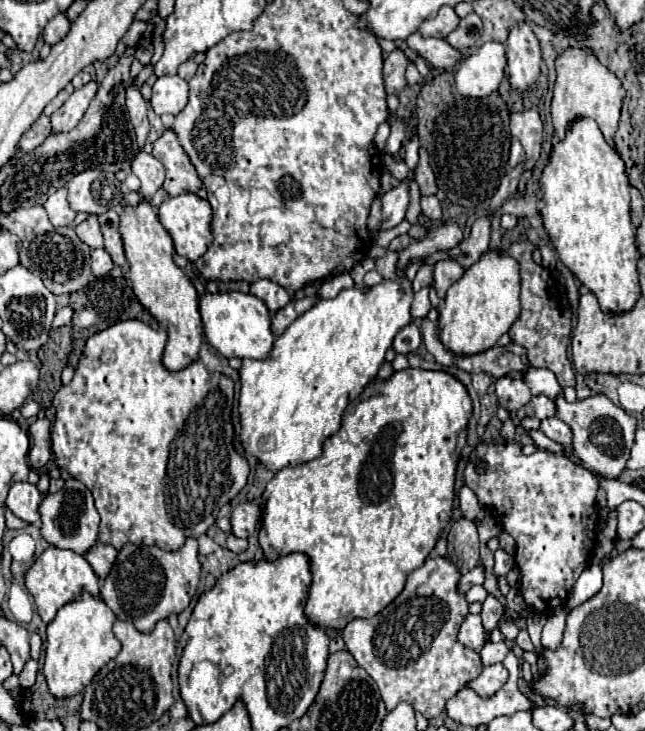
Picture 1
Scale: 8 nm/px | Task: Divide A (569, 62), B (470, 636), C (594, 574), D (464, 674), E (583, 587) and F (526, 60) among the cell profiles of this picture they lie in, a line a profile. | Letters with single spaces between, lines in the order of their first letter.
A
B
C E
D
F

